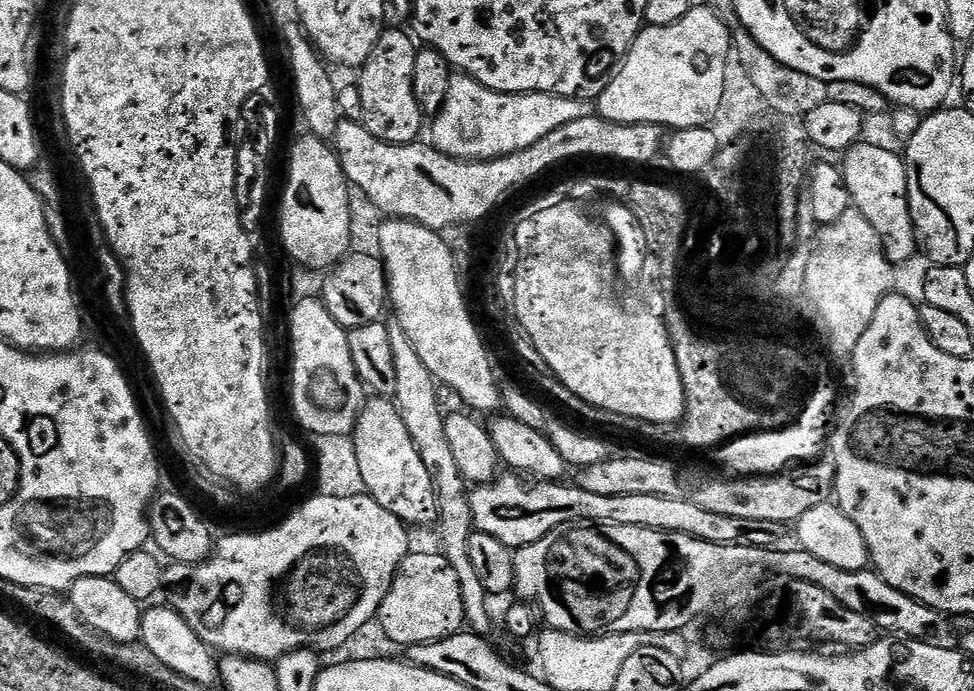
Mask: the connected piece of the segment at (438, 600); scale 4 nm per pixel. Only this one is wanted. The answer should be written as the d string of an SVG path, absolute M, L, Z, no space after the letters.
M409 551L408 556L400 563L400 569L396 571L396 577L392 580L390 590L382 602L378 613L383 629L398 646L421 644L422 642L434 642L465 627L464 607L462 606L462 590L458 582L458 574L454 574L454 566L439 551L416 552Z

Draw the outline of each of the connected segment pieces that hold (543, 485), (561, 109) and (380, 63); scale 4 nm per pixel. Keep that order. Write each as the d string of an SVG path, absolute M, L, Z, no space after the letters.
M516 474L504 475L497 475L488 484L471 489L470 510L475 531L498 538L498 542L513 550L538 542L538 538L550 534L550 530L573 522L646 526L650 530L690 534L694 538L715 544L770 549L779 545L776 543L779 542L780 535L786 532L785 525L778 522L753 522L750 518L713 514L711 510L702 510L702 506L694 506L694 502L686 502L682 498L662 498L658 494L618 494L609 498L603 494L590 494L590 490L582 490L571 483L529 482Z
M453 75L450 88L446 94L446 102L435 113L432 124L431 147L444 152L456 160L493 160L506 154L514 154L526 146L534 146L538 138L546 138L550 130L558 126L566 126L566 122L574 122L578 118L593 115L594 104L591 99L575 96L551 96L541 92L495 92L482 86L473 76Z
M403 27L400 28L385 30L363 68L359 69L358 87L364 111L362 123L374 138L387 144L415 144L421 139L420 127L424 120L426 124L425 113L418 106L418 98L414 98L414 58L418 44Z

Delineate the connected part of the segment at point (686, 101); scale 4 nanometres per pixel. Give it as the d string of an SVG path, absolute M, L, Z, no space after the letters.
M693 7L670 26L641 27L622 63L598 97L598 115L615 124L659 124L668 130L703 128L711 125L718 102L722 102L726 66L733 51L729 25L720 21L711 9Z

